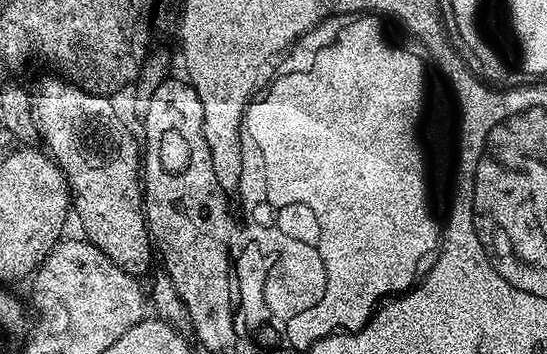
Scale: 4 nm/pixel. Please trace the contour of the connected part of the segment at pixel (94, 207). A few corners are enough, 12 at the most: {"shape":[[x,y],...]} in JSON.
{"shape":[[63,75],[32,88],[40,140],[83,235],[151,273],[142,148],[109,97]]}

